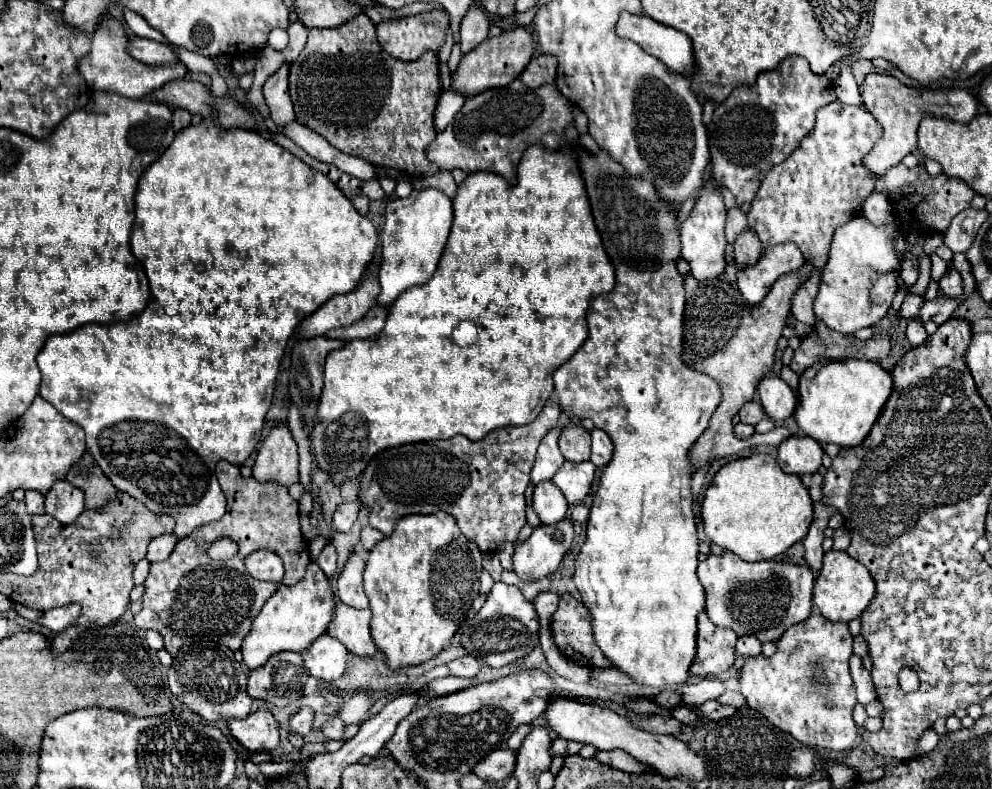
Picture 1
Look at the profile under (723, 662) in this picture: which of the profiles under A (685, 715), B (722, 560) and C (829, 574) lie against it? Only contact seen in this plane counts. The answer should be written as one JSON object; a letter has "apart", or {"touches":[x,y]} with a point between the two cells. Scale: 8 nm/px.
{"A":"apart","B":{"touches":[719,625]},"C":"apart"}

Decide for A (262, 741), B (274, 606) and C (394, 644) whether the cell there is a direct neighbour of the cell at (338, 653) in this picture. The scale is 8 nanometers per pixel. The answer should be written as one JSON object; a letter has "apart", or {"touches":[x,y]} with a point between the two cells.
{"A":"apart","B":{"touches":[313,641]},"C":"apart"}

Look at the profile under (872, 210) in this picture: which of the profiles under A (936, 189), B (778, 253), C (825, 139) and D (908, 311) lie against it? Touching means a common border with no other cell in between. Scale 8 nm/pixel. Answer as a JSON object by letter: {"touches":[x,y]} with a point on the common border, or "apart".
{"A":{"touches":[883,192]},"B":"apart","C":{"touches":[864,200]},"D":"apart"}

